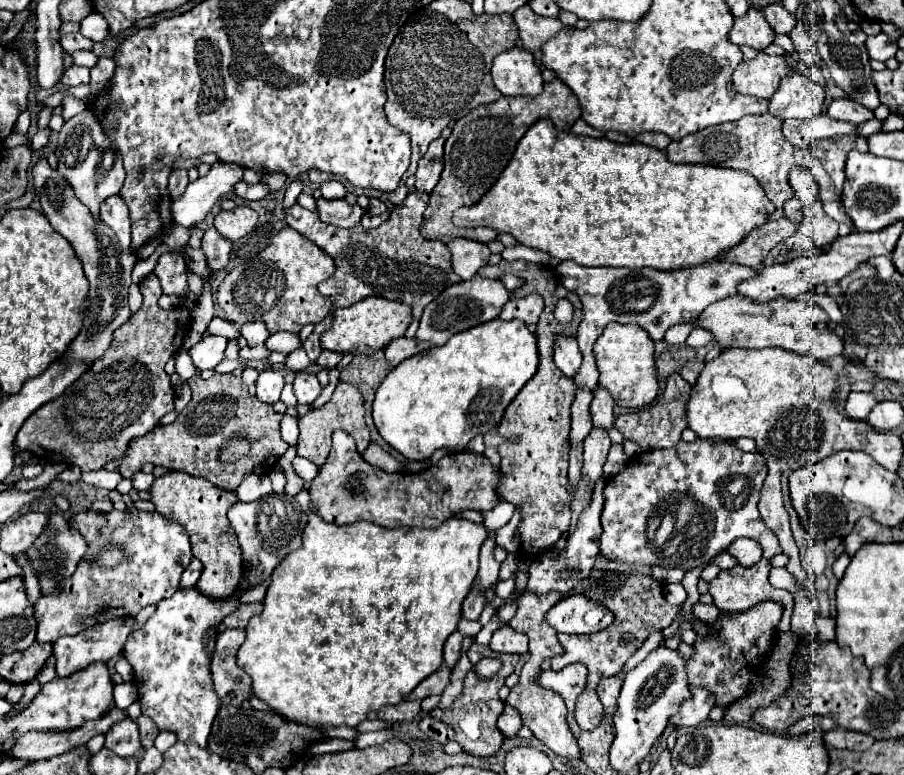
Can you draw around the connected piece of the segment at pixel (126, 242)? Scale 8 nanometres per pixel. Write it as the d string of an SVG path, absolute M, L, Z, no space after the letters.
M114 194L100 206L100 218L106 226L114 230L114 234L120 240L120 246L126 250L130 248L130 214L126 202Z

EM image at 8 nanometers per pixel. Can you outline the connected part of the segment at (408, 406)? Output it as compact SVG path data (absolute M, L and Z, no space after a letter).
M496 318L486 324L474 326L472 330L458 332L444 346L432 346L430 350L420 352L410 360L404 360L400 366L392 368L376 390L372 418L380 436L410 460L426 460L438 448L466 450L468 442L474 436L498 426L506 406L536 374L536 368L536 336L520 320L504 322Z

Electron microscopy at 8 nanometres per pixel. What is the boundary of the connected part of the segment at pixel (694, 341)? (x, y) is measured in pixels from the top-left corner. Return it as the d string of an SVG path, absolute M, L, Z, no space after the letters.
M694 327L692 332L689 334L686 339L686 344L692 348L699 348L707 345L713 340L713 335L711 332L700 328Z

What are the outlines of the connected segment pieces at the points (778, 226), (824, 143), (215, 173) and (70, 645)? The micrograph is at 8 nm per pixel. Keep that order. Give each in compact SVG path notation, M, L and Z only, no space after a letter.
M786 218L762 224L762 226L754 228L740 244L736 244L734 248L728 248L720 258L726 262L734 262L734 264L750 266L750 268L760 268L764 258L768 256L768 252L778 242L792 236L796 232L796 228L798 226L788 222Z
M838 136L838 138L828 138L828 140L814 140L810 144L812 154L822 162L822 166L826 168L826 172L830 174L832 182L834 182L834 190L840 202L840 194L842 194L842 186L844 186L844 168L846 168L846 156L850 150L858 150L858 152L868 152L868 142L866 138L860 136Z
M216 162L204 178L188 184L184 196L172 202L174 222L180 226L194 226L204 220L212 204L232 192L232 188L242 180L244 168L232 162Z
M114 618L96 626L90 626L86 630L82 630L80 634L74 636L62 636L60 640L54 642L54 656L56 656L56 676L64 678L70 676L76 670L86 668L92 662L108 662L110 658L118 656L128 640L128 636L132 633L132 628L136 624L136 618Z

